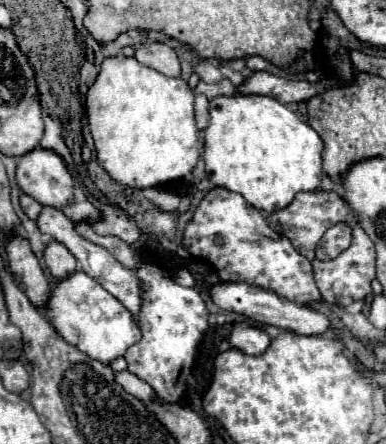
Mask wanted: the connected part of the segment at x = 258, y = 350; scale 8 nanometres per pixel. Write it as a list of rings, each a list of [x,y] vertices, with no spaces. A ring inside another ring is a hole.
[[[235,323],[229,335],[229,341],[235,349],[247,355],[261,355],[271,345],[271,339],[263,329],[251,327],[247,323]]]

